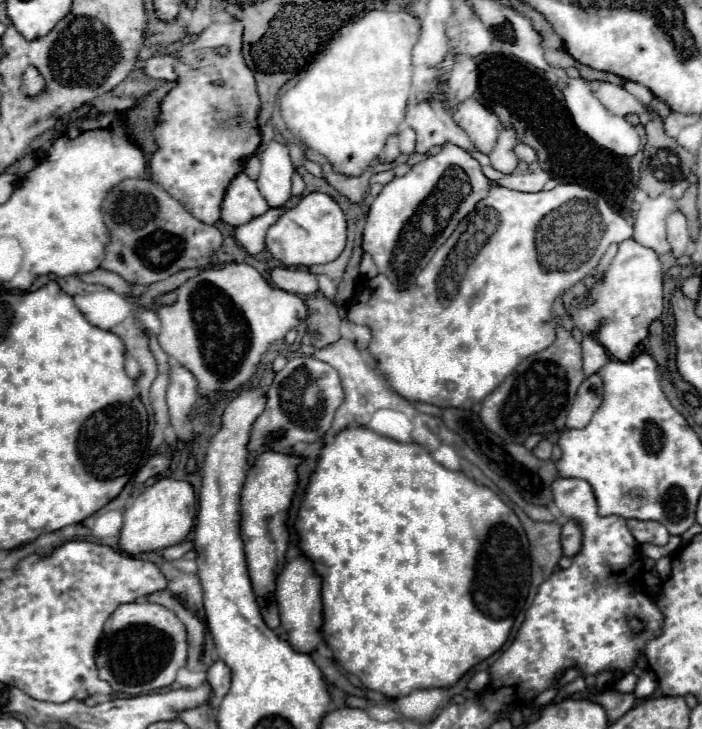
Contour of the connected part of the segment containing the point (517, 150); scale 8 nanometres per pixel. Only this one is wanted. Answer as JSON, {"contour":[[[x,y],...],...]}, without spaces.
{"contour":[[[518,142],[518,144],[514,144],[512,150],[514,150],[514,154],[516,154],[522,162],[526,162],[526,164],[536,162],[536,152],[532,152],[532,148],[528,148],[528,144]]]}

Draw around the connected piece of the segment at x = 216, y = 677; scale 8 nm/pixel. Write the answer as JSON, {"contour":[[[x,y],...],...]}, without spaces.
{"contour":[[[222,660],[214,662],[208,668],[208,684],[210,684],[216,700],[220,700],[228,692],[228,688],[230,688],[230,668]]]}

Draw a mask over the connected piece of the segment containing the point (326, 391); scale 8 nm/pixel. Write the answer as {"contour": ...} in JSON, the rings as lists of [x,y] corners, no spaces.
{"contour":[[[296,356],[290,358],[288,364],[276,374],[272,388],[268,390],[268,404],[260,420],[256,420],[252,428],[252,440],[250,440],[250,458],[248,462],[254,460],[256,452],[264,450],[266,436],[272,434],[278,428],[286,430],[286,436],[274,444],[274,448],[292,448],[298,442],[318,442],[324,438],[324,434],[330,430],[332,420],[340,404],[344,402],[344,388],[338,372],[312,356]]]}

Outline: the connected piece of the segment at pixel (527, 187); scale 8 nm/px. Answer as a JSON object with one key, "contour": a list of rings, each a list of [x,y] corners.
{"contour":[[[528,170],[528,172],[506,174],[498,180],[498,184],[520,192],[538,192],[544,188],[546,180],[548,180],[548,174],[544,170]]]}

